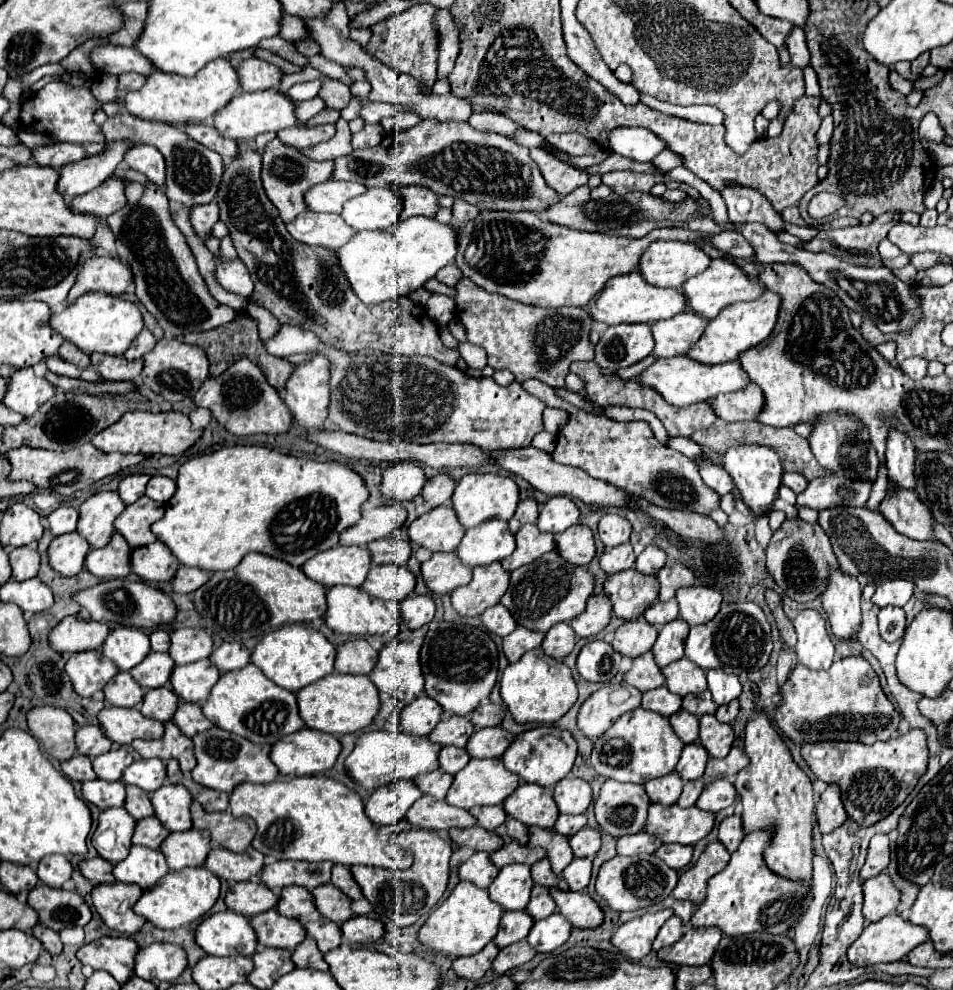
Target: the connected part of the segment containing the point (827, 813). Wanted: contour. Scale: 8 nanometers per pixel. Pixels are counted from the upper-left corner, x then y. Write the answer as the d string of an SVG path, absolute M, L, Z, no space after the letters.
M830 784L826 788L826 792L820 796L820 800L816 804L816 818L818 818L818 826L820 826L822 834L828 834L828 832L840 828L840 824L848 820L846 810L840 800L838 786Z

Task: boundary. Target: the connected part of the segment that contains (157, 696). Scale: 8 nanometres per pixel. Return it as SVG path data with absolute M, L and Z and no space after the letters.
M162 686L162 688L154 688L148 690L142 704L140 704L140 712L146 718L154 718L160 722L168 722L174 716L174 710L178 710L178 696L174 696L170 686Z

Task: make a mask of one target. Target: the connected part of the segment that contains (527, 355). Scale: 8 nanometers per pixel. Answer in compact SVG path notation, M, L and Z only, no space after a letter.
M462 278L456 284L456 318L460 320L460 324L466 330L466 338L468 342L482 346L488 354L488 366L492 366L494 370L510 370L518 382L536 378L542 380L544 384L548 384L550 388L566 388L566 374L570 372L570 364L576 360L592 360L594 358L594 348L590 346L590 326L592 326L592 318L584 308L536 308L536 306L526 306L514 300L508 300L504 296L496 296L496 294L488 294L486 290L482 290L480 286L476 286L472 280Z

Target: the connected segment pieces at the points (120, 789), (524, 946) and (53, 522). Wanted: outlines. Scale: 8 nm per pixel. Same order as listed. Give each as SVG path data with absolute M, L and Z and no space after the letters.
M90 780L90 782L82 782L82 798L94 806L98 806L100 810L112 808L112 806L124 806L124 798L126 798L126 784L116 780L116 782L108 782L108 780Z
M526 940L510 944L506 948L500 950L500 954L494 960L494 972L496 974L506 974L508 970L514 970L526 962L530 962L534 958L534 948L530 948L530 944Z
M60 506L46 520L48 520L48 528L50 528L50 532L54 536L68 534L68 532L74 532L76 530L78 510L76 508L70 508L70 506Z

